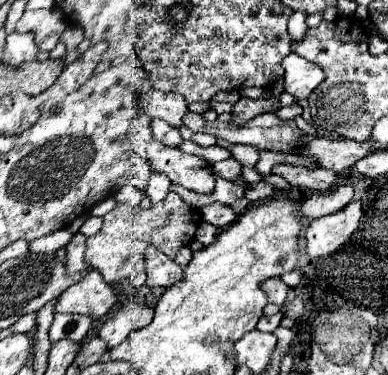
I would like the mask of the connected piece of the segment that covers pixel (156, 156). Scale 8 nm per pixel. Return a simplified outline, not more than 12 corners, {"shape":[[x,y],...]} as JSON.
{"shape":[[150,117],[132,119],[132,149],[152,171],[190,191],[212,193],[204,159],[158,143]]}

